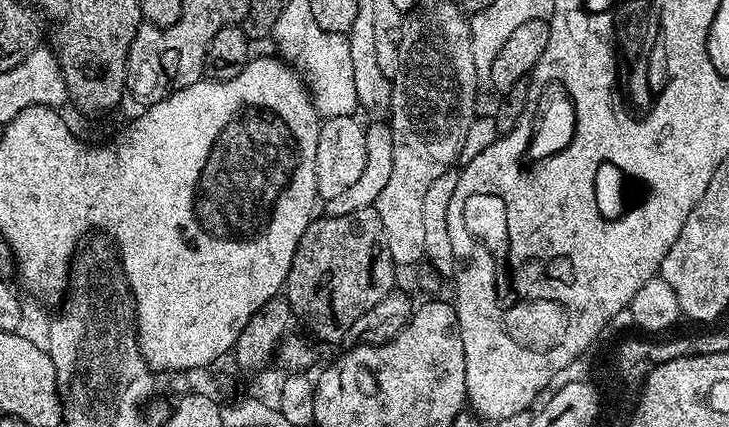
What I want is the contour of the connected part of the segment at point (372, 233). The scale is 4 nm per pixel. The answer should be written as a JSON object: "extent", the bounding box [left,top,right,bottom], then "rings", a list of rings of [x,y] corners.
{"extent":[282,207,398,340],"rings":[[[375,207],[363,208],[354,214],[330,216],[320,214],[306,226],[298,246],[294,250],[292,265],[288,271],[288,280],[282,289],[293,317],[300,320],[320,340],[341,340],[348,335],[350,326],[370,310],[370,306],[382,302],[386,294],[397,287],[396,272],[398,266],[390,258],[390,246],[386,246],[386,234],[382,230],[382,218]]]}

